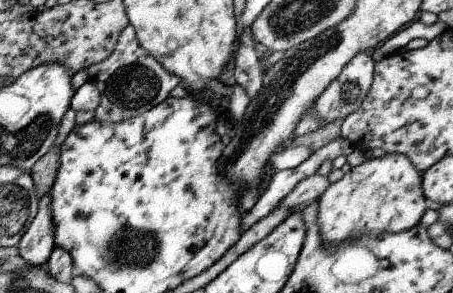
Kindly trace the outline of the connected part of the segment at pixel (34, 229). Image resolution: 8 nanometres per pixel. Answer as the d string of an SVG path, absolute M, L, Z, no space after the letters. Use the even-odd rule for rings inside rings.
M46 195L38 200L36 215L26 226L16 247L22 261L33 266L43 266L54 246L50 204Z

